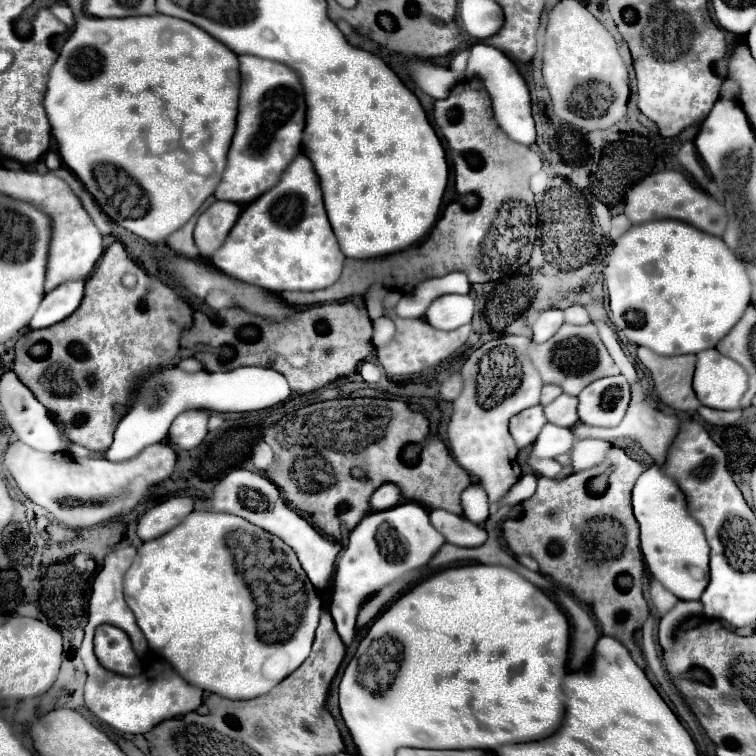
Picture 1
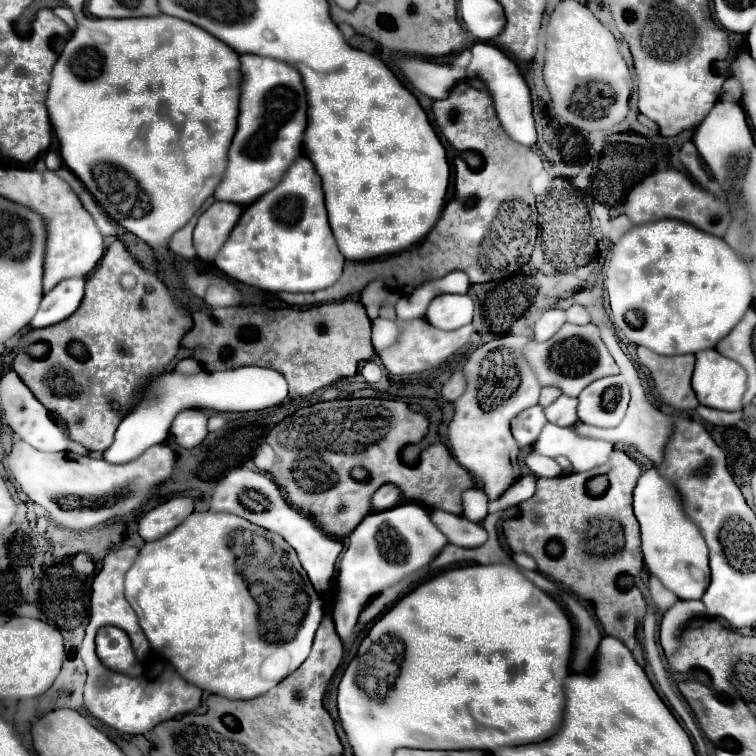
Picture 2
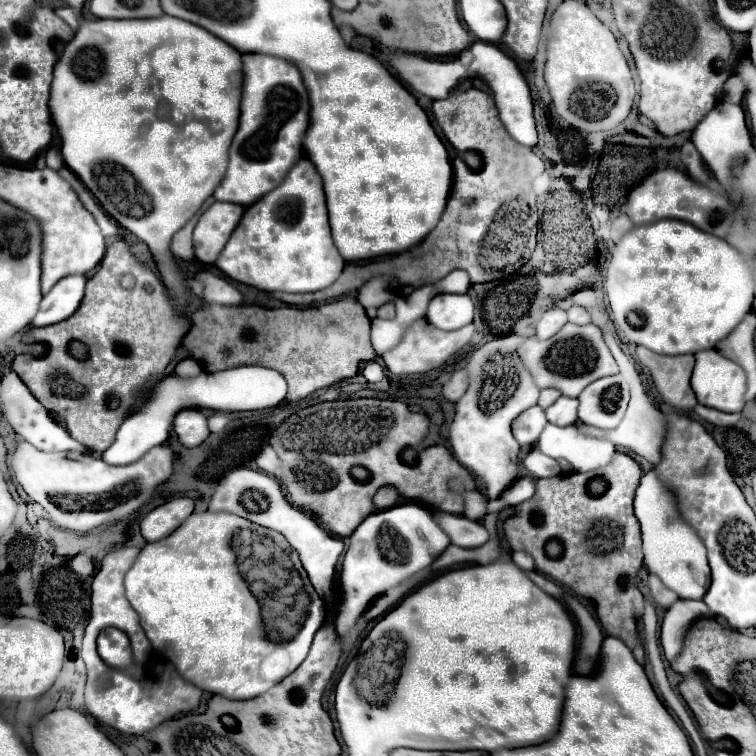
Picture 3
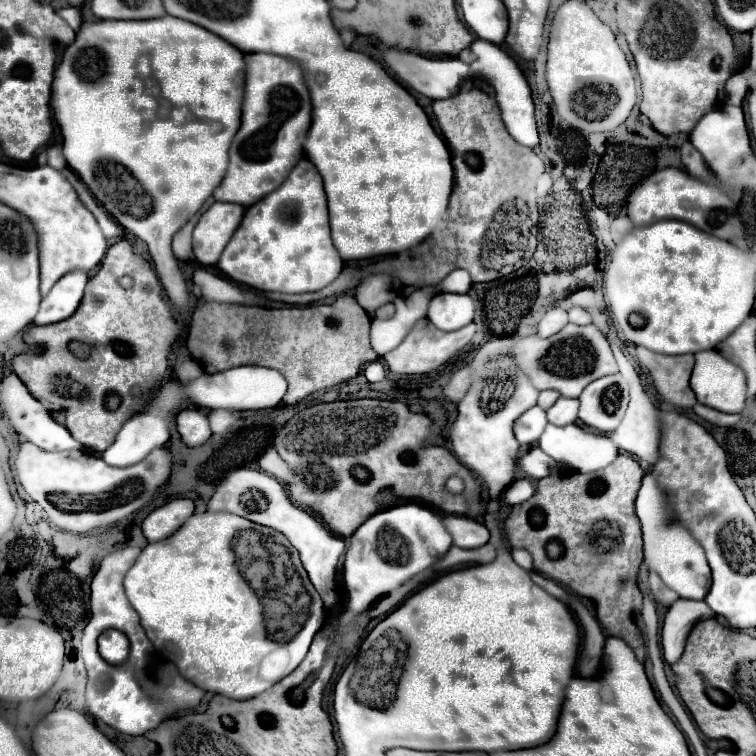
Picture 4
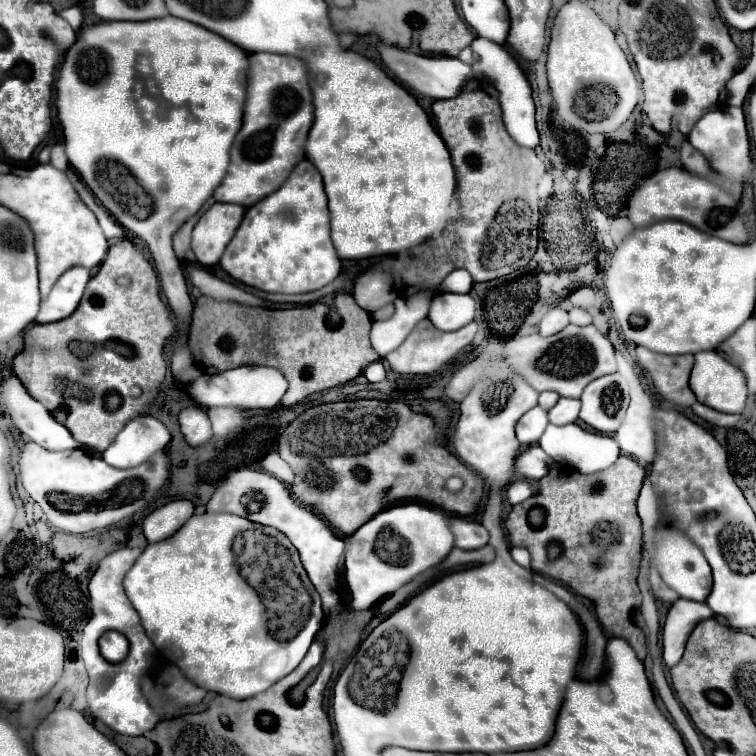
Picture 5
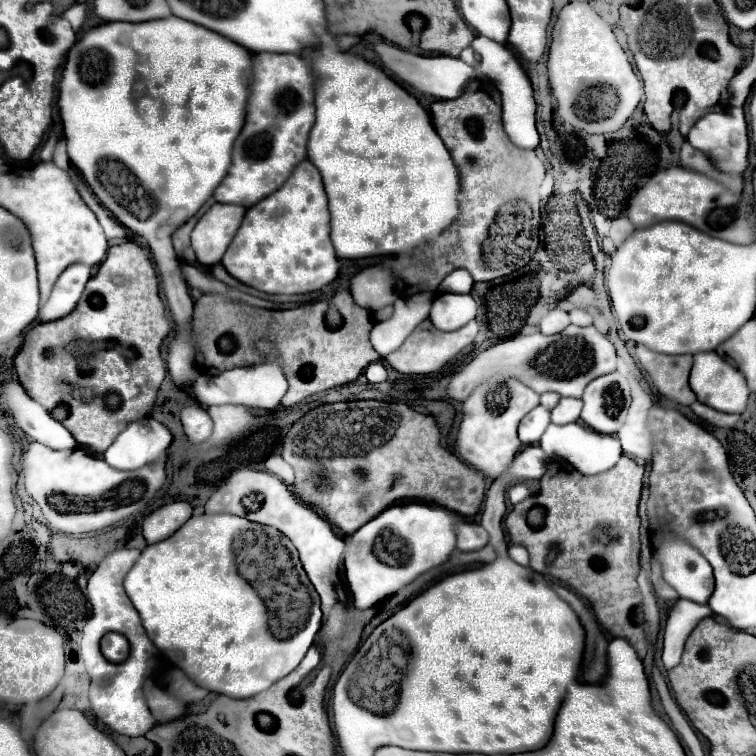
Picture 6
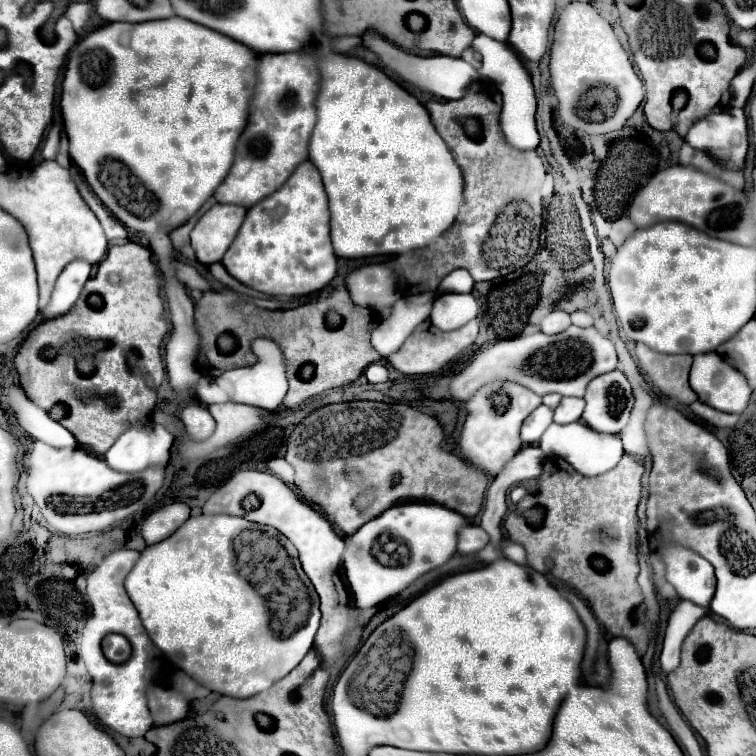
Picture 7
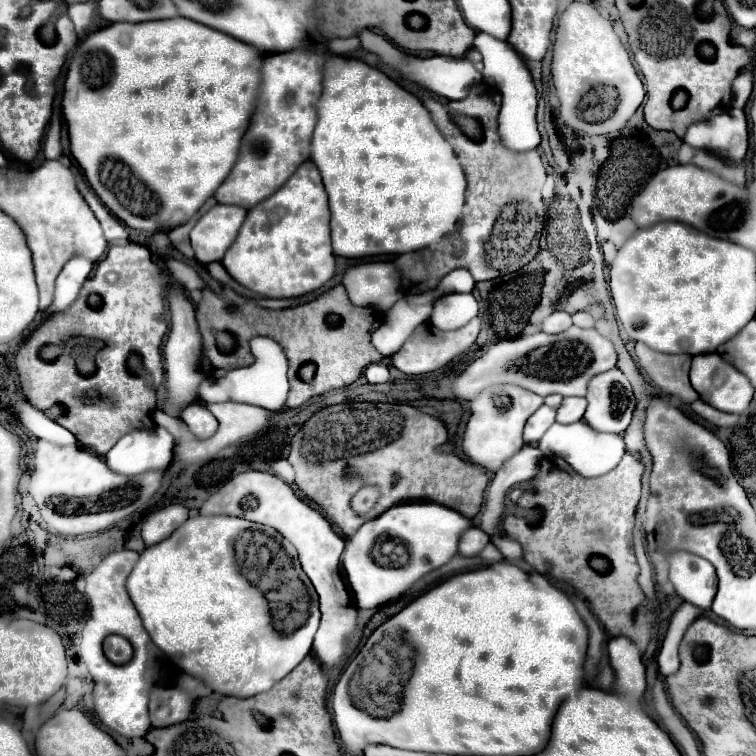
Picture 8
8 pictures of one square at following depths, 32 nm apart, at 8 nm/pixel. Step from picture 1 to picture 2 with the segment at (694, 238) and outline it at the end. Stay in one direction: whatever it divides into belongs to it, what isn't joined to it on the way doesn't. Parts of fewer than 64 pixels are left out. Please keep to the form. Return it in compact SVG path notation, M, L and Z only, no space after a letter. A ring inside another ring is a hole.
M658 220L658 222L648 222L642 226L634 226L630 228L612 248L612 262L606 270L606 278L604 278L604 290L608 290L608 302L610 302L610 320L616 326L616 330L620 330L630 342L638 344L638 346L646 346L650 350L656 350L658 354L664 356L674 356L674 354L696 354L700 350L708 350L714 348L718 344L718 340L722 340L746 314L746 310L752 306L752 292L754 292L754 284L750 278L750 270L748 264L742 260L742 256L738 256L722 238L716 238L708 232L702 232L698 228L694 228L688 222L680 222L680 220Z

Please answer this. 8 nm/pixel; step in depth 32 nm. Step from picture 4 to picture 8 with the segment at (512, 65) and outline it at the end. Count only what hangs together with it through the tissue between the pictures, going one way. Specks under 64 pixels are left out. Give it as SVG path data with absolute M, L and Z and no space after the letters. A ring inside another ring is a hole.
M478 32L474 40L474 48L482 54L484 62L484 76L496 80L496 86L502 94L502 108L498 114L498 136L500 144L512 152L528 152L538 148L540 132L536 124L536 108L538 108L538 94L532 80L530 70L526 68L520 54L504 40L496 40L490 34Z

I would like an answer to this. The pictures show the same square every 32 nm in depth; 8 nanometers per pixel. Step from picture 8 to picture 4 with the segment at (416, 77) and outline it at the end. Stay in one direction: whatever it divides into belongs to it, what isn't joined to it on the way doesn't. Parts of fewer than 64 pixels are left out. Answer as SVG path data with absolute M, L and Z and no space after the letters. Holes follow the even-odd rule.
M384 48L382 58L402 84L410 86L412 90L416 90L432 100L454 96L460 90L460 86L464 84L464 80L470 76L470 66L464 64L460 58L426 58L426 56L398 50L398 48Z

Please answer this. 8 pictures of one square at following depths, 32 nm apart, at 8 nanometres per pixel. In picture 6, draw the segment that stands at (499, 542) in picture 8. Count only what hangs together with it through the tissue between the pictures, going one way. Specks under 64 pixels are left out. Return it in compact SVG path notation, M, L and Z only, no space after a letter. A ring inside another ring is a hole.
M512 544L512 546L508 546L508 556L510 556L514 562L518 562L518 564L528 566L528 552L526 552L526 548Z

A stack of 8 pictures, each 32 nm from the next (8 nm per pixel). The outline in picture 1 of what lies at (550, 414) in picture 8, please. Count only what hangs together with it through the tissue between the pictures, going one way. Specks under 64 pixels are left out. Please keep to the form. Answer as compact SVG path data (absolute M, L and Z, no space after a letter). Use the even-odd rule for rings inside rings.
M532 406L528 410L522 410L520 414L516 414L510 420L510 434L516 440L518 448L524 448L524 446L534 444L534 440L540 434L544 424L546 424L546 420L544 420L542 406Z

